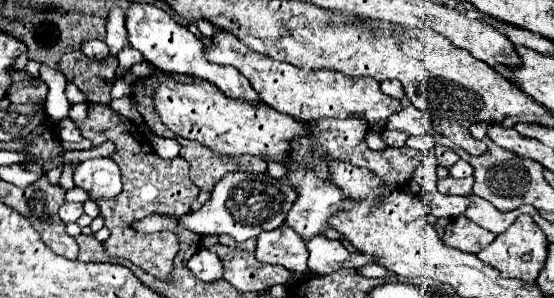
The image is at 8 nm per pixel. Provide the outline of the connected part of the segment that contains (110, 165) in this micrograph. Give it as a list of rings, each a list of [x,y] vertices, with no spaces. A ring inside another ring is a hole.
[[[100,157],[100,159],[88,159],[80,163],[74,171],[74,183],[76,187],[88,189],[90,199],[98,197],[114,197],[120,193],[120,169],[112,159]]]

